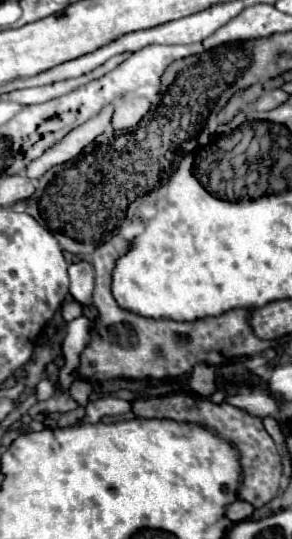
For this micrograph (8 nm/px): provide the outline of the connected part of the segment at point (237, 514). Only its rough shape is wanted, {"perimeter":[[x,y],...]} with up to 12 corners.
{"perimeter":[[244,500],[226,506],[230,522],[242,522],[254,508]]}

